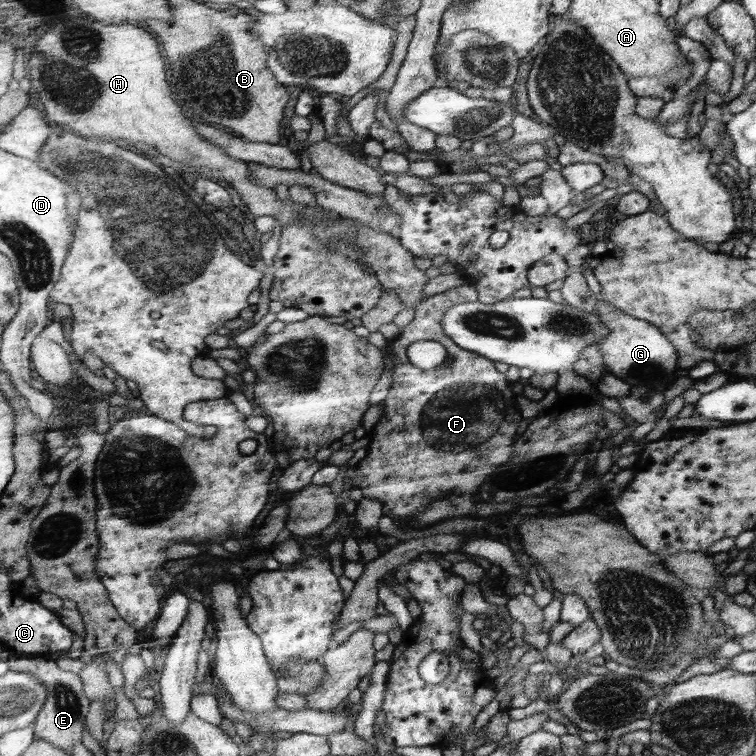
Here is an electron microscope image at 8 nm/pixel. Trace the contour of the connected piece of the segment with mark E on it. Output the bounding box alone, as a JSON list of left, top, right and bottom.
[8,655,90,752]

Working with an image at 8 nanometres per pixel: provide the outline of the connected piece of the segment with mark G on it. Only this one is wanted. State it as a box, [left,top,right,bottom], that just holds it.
[595,297,681,394]

